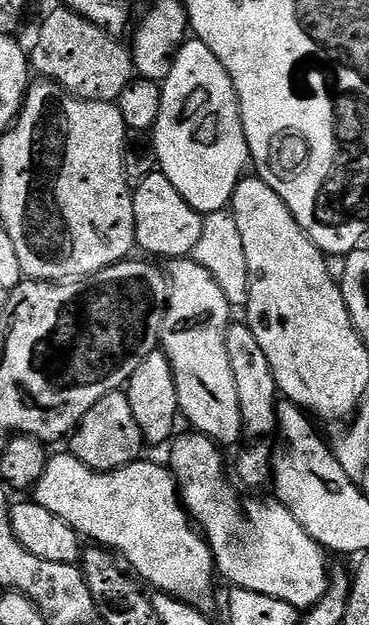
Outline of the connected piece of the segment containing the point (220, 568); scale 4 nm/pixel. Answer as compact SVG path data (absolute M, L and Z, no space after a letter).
M177 434L171 440L172 463L170 470L176 477L176 485L180 488L180 502L184 504L193 524L202 532L212 551L212 562L215 570L224 579L229 579L232 587L250 589L254 593L266 593L266 597L274 597L278 601L286 601L297 609L313 607L326 593L330 582L329 552L314 541L298 521L294 521L294 513L286 509L275 498L252 499L248 503L248 515L236 496L236 491L228 487L228 479L224 476L224 459L220 456L221 448L205 435Z

